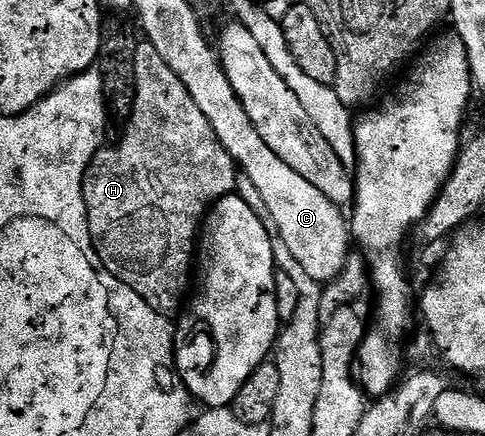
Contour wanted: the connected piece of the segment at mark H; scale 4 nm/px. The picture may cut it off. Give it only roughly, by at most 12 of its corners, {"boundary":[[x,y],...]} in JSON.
{"boundary":[[152,43],[84,178],[104,268],[181,310],[238,168]]}

